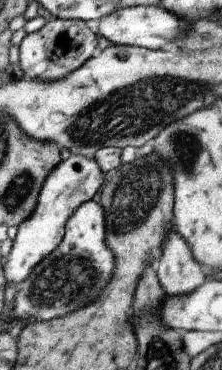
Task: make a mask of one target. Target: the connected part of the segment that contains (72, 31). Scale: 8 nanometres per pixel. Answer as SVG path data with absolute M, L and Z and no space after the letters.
M52 18L42 29L27 34L19 48L20 61L17 65L24 74L40 81L56 81L56 79L64 79L68 73L82 67L86 61L96 55L98 35L92 33L85 21Z

